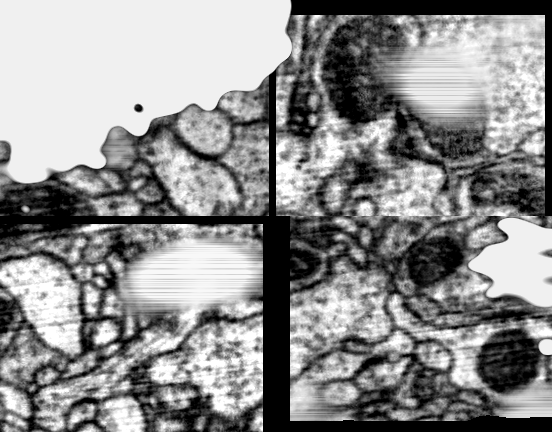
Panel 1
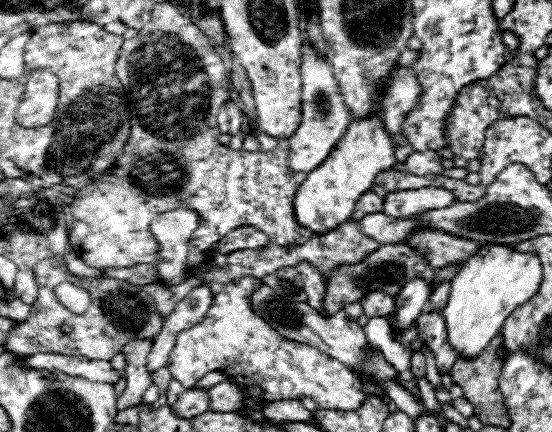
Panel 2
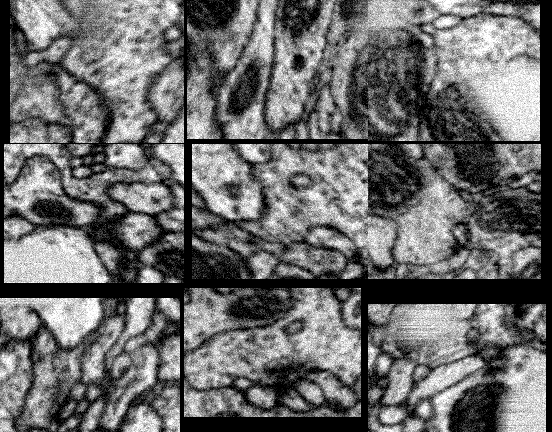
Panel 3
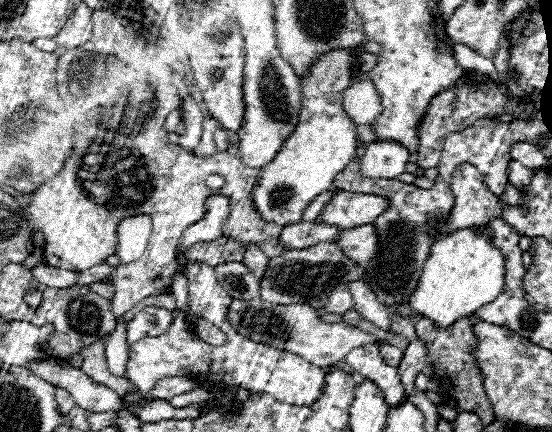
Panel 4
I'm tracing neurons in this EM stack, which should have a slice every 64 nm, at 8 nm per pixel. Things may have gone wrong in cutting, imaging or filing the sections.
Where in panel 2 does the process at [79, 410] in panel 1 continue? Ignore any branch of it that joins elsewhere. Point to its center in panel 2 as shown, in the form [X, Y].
[427, 428]

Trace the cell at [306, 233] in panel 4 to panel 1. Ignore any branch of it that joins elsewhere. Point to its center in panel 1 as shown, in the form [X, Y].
[4, 205]

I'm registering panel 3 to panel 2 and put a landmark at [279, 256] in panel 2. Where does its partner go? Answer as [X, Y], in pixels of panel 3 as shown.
[294, 258]

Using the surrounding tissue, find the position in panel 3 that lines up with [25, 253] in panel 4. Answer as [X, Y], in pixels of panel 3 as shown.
[473, 242]

